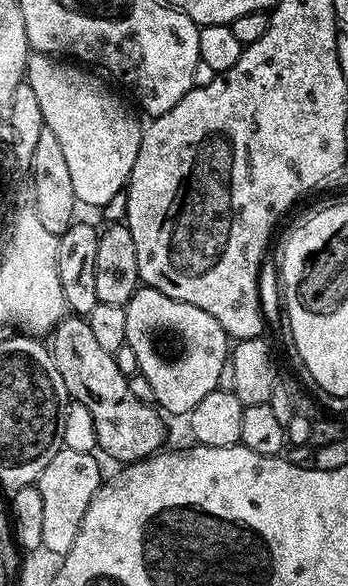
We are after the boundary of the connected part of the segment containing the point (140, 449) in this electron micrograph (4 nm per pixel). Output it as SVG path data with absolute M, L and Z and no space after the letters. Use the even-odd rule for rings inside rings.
M67 314L54 326L52 338L50 353L56 361L56 369L60 369L60 377L64 377L71 400L82 403L84 409L92 413L92 421L96 421L97 450L116 457L122 465L137 463L155 454L166 439L163 416L157 406L134 396L128 376L116 365L114 352L97 343L89 318Z

